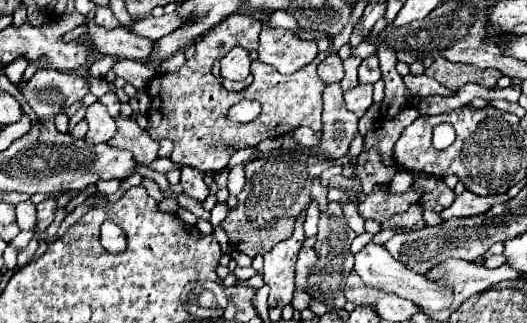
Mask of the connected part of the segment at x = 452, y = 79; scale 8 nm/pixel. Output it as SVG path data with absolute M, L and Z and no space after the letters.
M437 58L429 68L425 68L425 74L435 78L439 84L447 86L449 90L459 90L469 82L475 82L485 88L495 88L497 80L503 76L499 70L493 68L481 70L469 64L453 64L445 58Z

